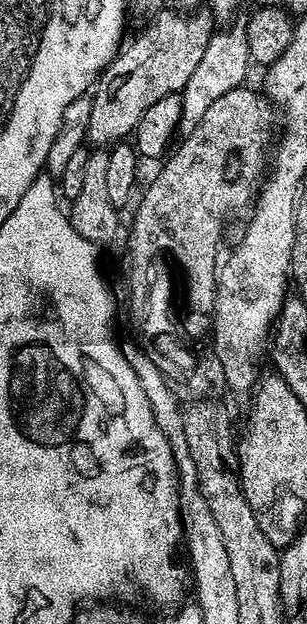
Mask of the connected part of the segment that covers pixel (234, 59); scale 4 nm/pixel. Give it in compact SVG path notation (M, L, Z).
M232 24L213 33L210 44L206 44L206 52L202 52L201 63L194 68L193 75L181 90L182 118L179 121L178 132L182 136L194 132L199 121L202 120L203 113L214 104L215 100L247 81L245 78L251 66L252 57L250 48L246 48L246 32L243 25Z

